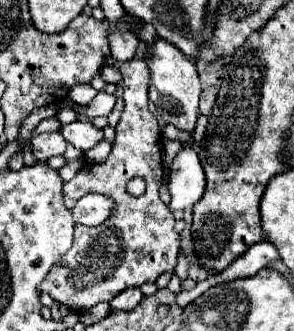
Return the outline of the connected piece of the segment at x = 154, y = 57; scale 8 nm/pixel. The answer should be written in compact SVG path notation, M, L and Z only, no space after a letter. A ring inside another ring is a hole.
M156 36L154 44L146 46L144 60L150 68L150 82L148 82L150 102L156 106L160 118L180 130L194 130L198 120L198 98L202 88L200 88L198 72L190 62L190 58L184 56L178 48L174 48L164 38Z

